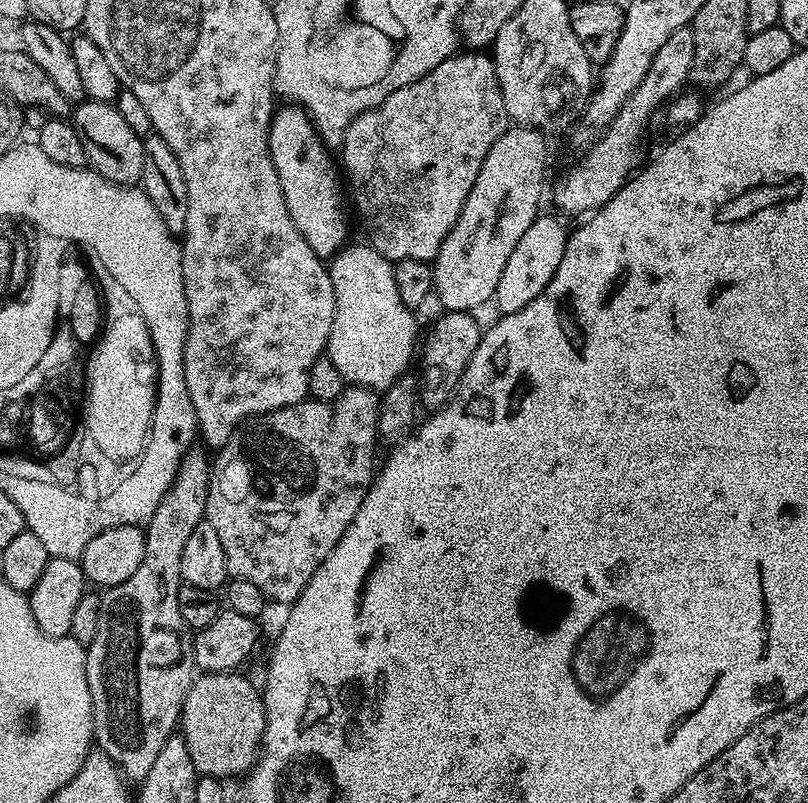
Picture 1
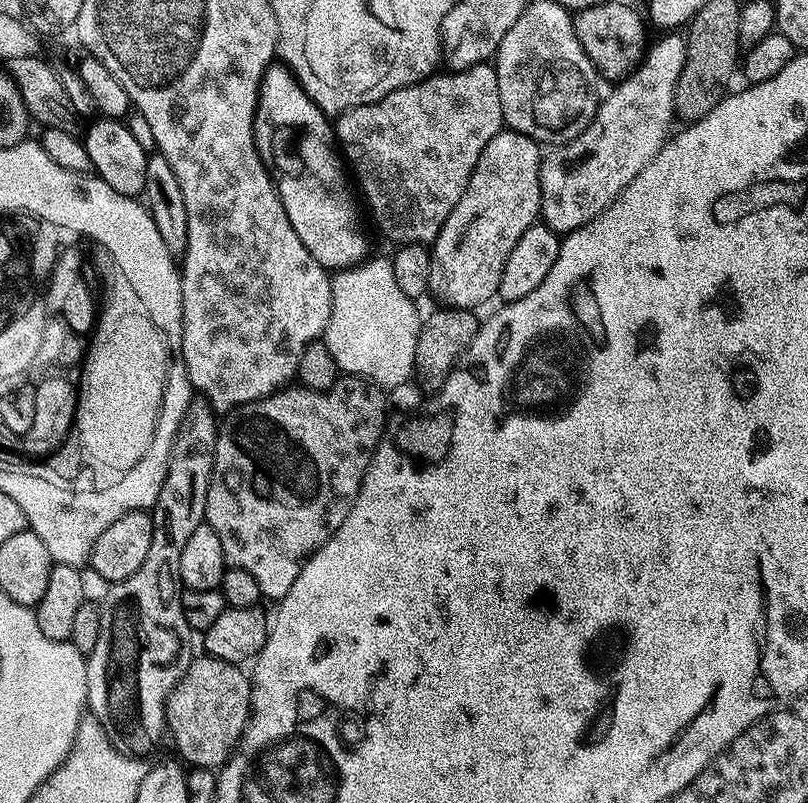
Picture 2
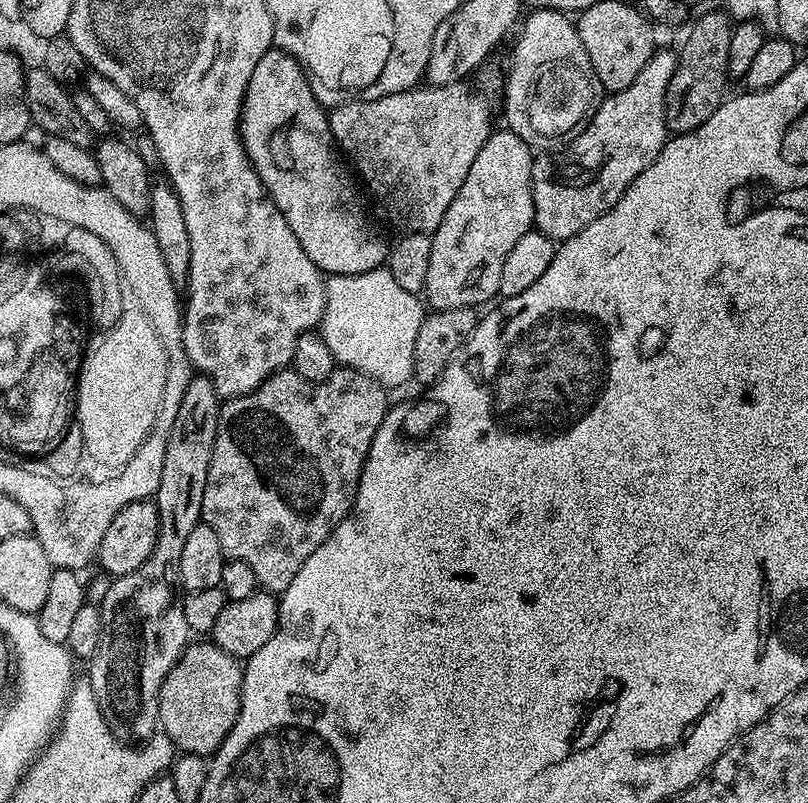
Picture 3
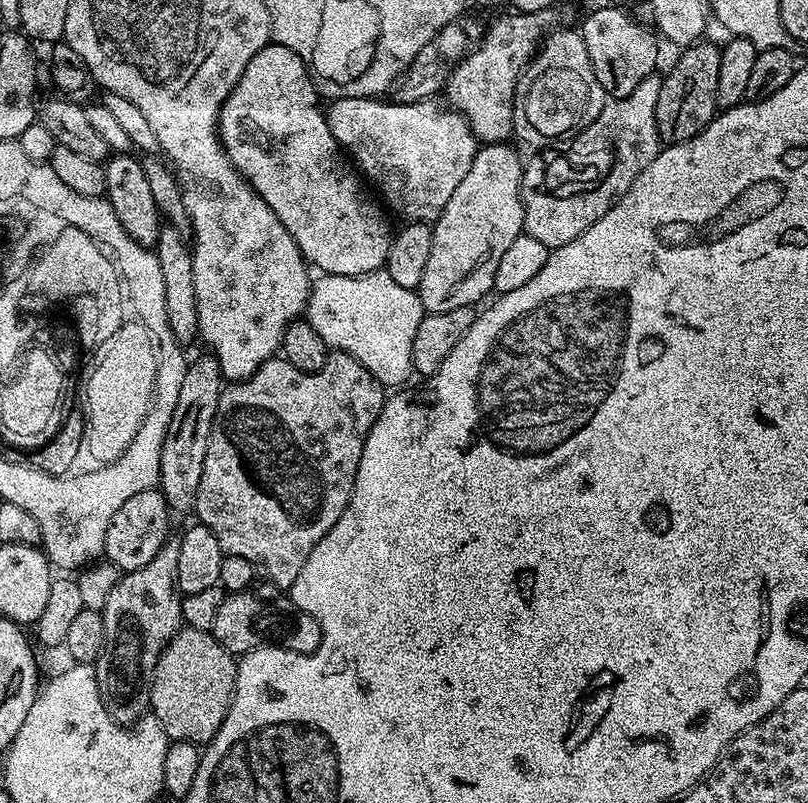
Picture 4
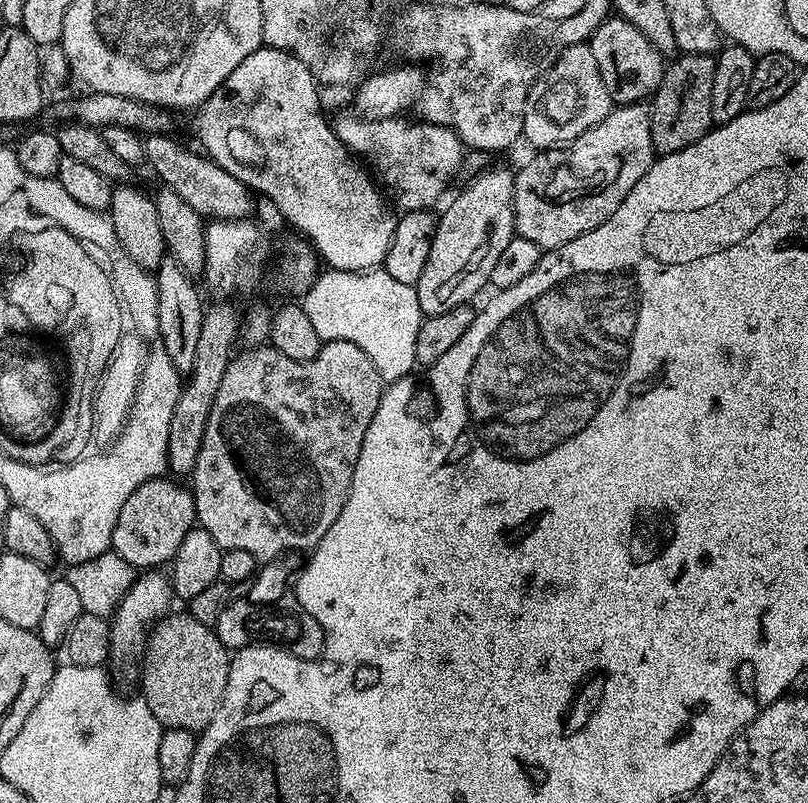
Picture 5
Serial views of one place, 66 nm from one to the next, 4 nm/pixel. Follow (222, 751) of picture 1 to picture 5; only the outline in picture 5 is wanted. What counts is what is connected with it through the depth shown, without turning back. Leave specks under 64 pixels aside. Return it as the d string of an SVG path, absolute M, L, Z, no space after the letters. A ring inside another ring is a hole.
M187 611L175 612L152 625L152 631L148 634L148 644L144 648L144 663L138 684L139 687L144 687L142 699L148 703L160 725L164 728L181 728L199 734L204 731L210 718L214 718L222 702L222 694L226 690L230 652L209 625L198 622L198 618L189 616Z

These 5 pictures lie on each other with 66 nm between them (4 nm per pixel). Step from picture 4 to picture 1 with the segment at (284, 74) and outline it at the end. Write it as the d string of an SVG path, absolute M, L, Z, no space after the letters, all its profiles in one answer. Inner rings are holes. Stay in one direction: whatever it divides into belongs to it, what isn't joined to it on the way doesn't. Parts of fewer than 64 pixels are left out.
M299 106L284 107L288 108L277 107L273 111L268 127L268 149L278 170L278 182L282 182L282 198L286 198L286 210L290 210L294 226L310 242L310 250L321 258L331 258L350 240L348 212L344 209L346 188L337 161L334 156L332 161L329 145L316 131L312 117Z

